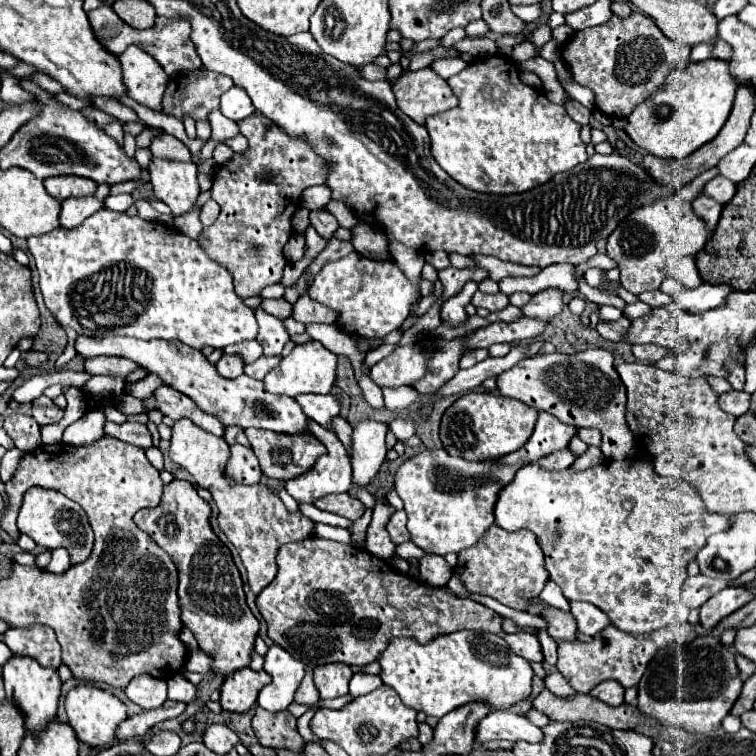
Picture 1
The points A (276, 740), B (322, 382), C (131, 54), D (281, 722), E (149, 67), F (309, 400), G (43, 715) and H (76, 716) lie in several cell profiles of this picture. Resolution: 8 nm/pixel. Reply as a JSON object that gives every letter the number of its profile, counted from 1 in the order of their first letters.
{"A":1,"B":2,"C":3,"D":1,"E":3,"F":4,"G":5,"H":6}

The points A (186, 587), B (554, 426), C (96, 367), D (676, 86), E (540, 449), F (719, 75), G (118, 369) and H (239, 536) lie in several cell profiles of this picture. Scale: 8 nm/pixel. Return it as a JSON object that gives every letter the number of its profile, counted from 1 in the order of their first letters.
{"A":1,"B":2,"C":3,"D":4,"E":2,"F":4,"G":3,"H":5}

